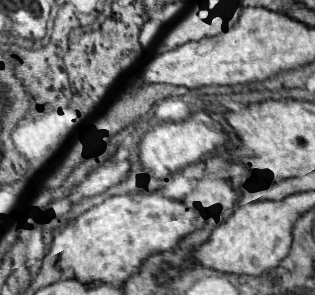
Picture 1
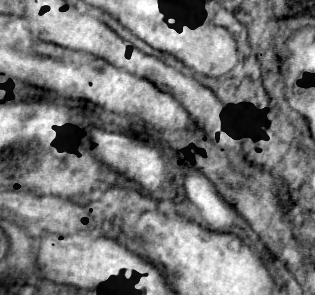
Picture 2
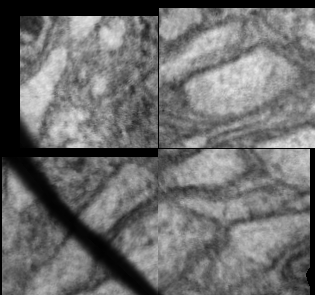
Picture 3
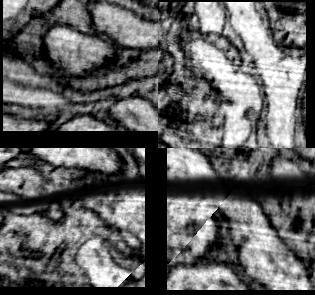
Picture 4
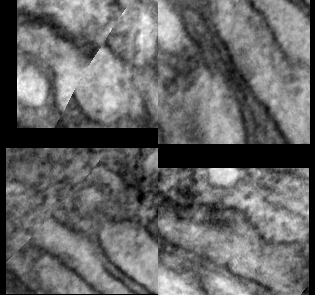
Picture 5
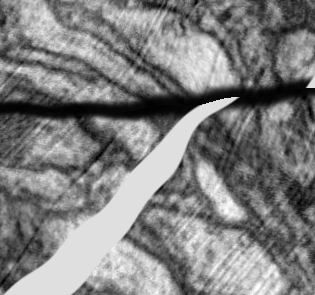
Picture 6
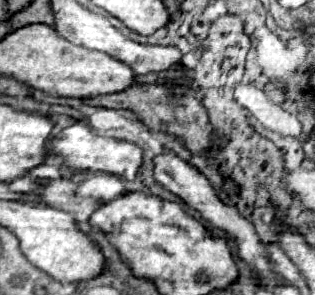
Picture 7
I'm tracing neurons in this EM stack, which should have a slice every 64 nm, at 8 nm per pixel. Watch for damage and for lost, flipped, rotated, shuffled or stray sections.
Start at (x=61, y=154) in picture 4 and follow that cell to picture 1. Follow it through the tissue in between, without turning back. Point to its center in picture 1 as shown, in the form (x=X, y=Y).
(x=168, y=148)

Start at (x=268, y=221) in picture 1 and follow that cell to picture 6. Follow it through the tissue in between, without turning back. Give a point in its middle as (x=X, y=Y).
(x=147, y=286)

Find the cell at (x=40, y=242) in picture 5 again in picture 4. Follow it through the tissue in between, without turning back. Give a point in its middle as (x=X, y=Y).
(x=129, y=32)

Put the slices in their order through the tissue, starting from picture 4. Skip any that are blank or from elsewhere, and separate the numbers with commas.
4, 3, 7, 1, 5, 2, 6

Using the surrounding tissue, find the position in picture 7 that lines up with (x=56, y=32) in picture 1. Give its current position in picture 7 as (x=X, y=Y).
(x=264, y=13)

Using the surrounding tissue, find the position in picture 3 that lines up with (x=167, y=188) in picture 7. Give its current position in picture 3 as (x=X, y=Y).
(x=137, y=207)

